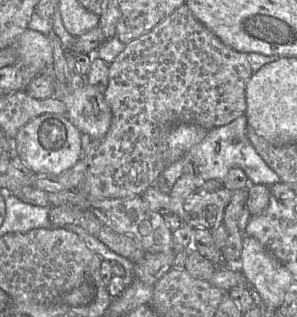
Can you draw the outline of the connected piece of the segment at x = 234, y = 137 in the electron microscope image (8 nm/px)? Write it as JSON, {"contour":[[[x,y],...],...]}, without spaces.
{"contour":[[[244,114],[227,125],[210,129],[200,143],[194,145],[178,161],[165,168],[162,177],[167,186],[172,189],[174,184],[184,175],[183,167],[187,161],[194,164],[196,174],[199,174],[204,181],[210,179],[223,181],[230,169],[241,168],[249,178],[250,185],[262,184],[270,187],[280,182],[281,179],[278,174],[266,164],[248,139],[246,135],[247,126],[247,116]]]}

